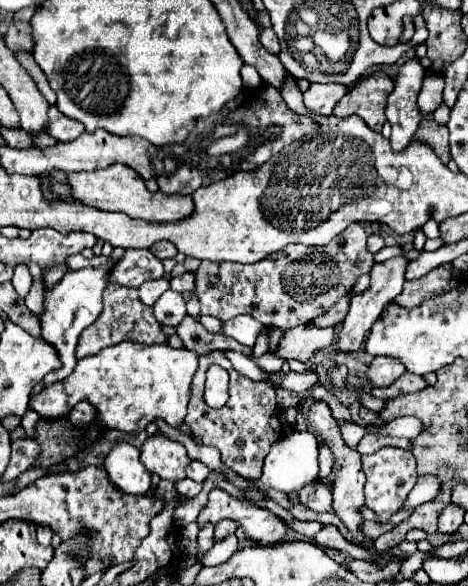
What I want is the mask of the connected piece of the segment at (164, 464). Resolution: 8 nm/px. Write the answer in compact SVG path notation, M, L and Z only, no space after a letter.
M157 434L147 438L141 446L141 462L149 472L157 474L161 480L179 482L185 478L185 468L191 460L183 444L173 442L163 434Z

